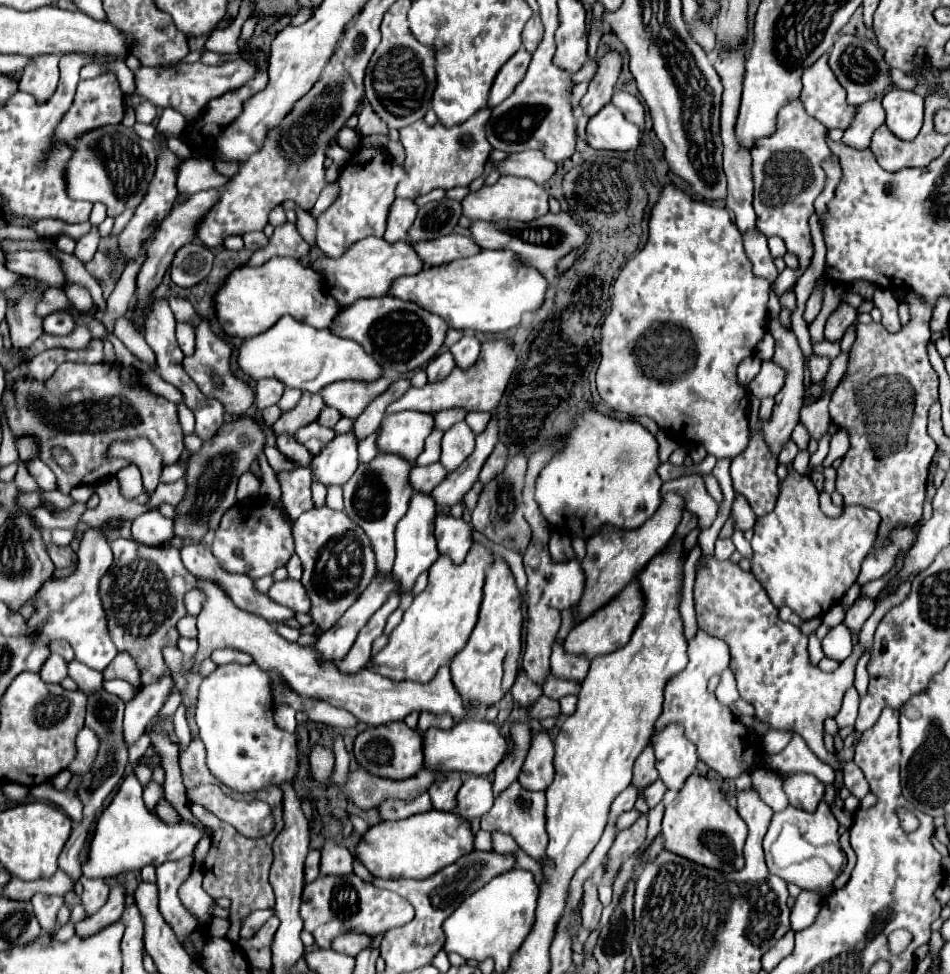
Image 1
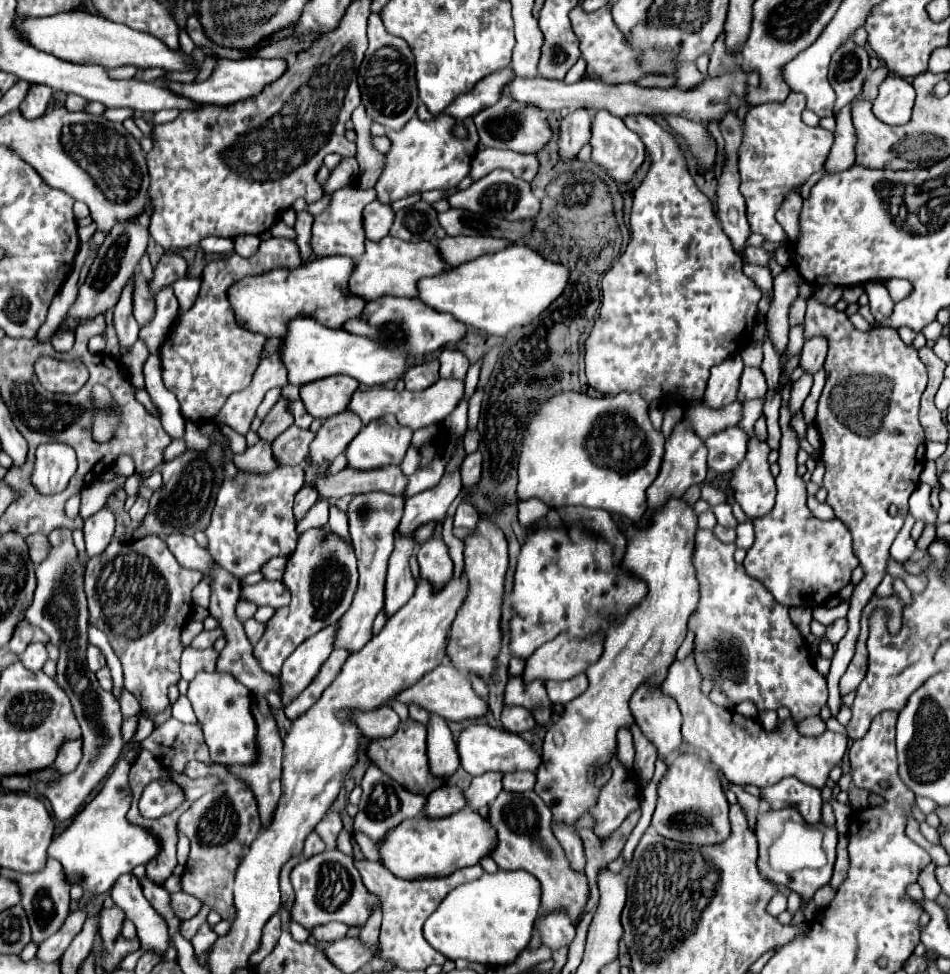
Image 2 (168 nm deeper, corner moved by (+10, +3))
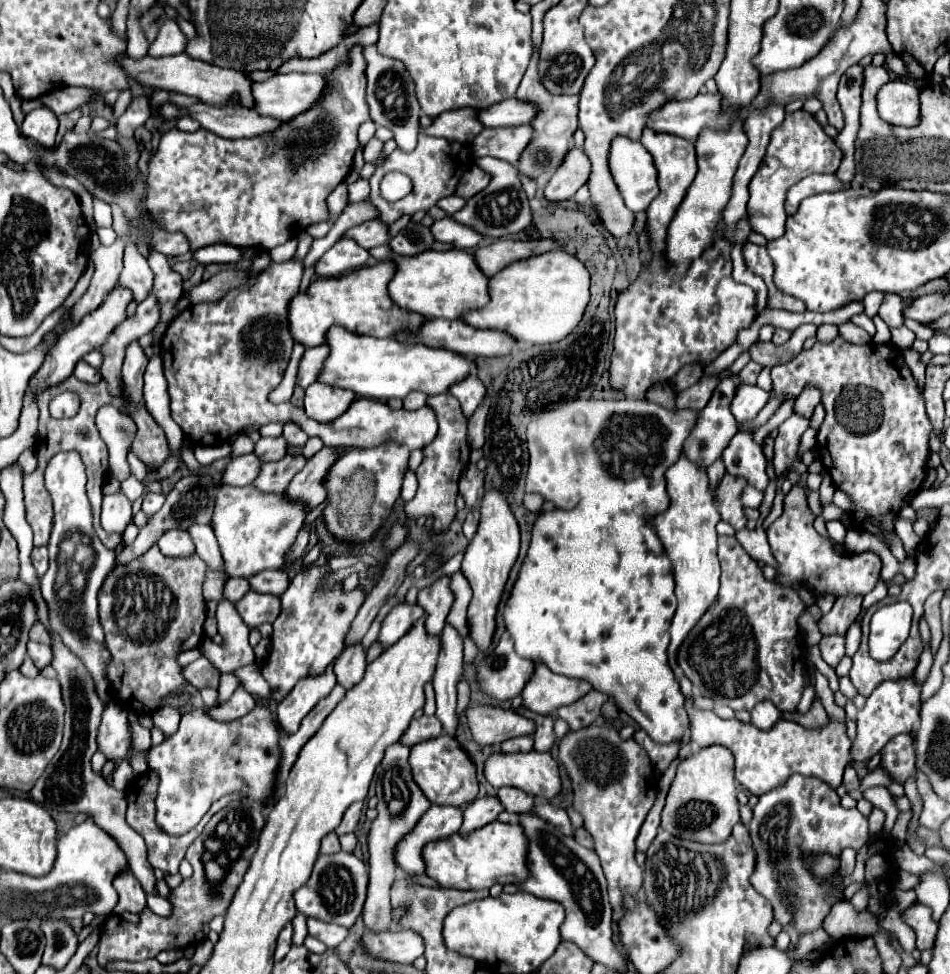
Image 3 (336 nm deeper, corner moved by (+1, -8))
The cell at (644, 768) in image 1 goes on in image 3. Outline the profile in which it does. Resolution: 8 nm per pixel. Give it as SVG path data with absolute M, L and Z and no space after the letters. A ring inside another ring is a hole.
M638 730L634 734L634 740L648 752L656 774L662 774L668 768L668 764L678 756L678 750L680 750L680 742L678 740L670 742L670 744L658 744L644 730Z

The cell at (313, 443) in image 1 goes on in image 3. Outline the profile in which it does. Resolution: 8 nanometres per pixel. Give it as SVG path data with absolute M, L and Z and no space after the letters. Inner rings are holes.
M284 456L278 462L266 462L260 466L260 474L254 480L254 488L264 494L282 494L290 484L290 478L294 478L294 474L298 474L304 464L304 456Z

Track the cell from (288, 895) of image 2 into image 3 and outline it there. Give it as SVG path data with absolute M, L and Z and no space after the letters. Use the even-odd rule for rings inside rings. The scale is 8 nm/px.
M298 913L292 920L294 934L292 937L292 943L295 945L303 945L303 942L308 935L307 930L307 917Z

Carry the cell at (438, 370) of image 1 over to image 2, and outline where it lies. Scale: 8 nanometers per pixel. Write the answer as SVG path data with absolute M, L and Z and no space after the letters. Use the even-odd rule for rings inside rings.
M431 359L419 365L413 365L405 375L405 389L409 391L421 391L427 389L429 385L433 385L439 379L439 361Z

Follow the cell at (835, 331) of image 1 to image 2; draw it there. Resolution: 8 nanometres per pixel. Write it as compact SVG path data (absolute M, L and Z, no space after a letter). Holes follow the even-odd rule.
M821 335L805 341L803 351L801 351L801 367L807 373L817 373L823 367L823 363L825 363L827 349L829 349L827 339L823 339Z

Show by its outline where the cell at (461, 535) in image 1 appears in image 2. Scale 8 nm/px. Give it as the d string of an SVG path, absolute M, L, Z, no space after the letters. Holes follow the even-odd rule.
M431 537L421 543L417 551L417 561L421 567L421 577L429 579L435 587L441 587L453 575L453 561L443 539Z

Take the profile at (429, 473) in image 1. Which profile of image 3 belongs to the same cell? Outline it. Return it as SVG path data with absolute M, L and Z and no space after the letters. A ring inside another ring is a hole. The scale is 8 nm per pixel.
M218 486L212 526L222 552L224 572L228 576L250 578L262 570L280 568L304 518L306 510L280 494L262 494L254 486Z

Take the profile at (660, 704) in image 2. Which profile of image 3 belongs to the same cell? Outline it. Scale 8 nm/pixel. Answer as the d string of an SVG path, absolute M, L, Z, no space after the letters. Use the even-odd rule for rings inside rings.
M636 478L634 482L628 482L628 484L622 484L620 480L616 480L604 492L594 492L594 494L582 496L578 506L572 508L572 510L554 508L550 512L540 512L536 522L534 522L534 528L532 528L532 540L530 540L528 554L526 554L526 558L522 562L520 574L518 574L512 590L510 590L510 596L506 600L502 616L504 616L506 630L508 630L510 638L514 640L516 652L522 658L528 658L528 660L532 660L536 664L546 664L556 674L590 682L594 686L594 690L608 694L622 712L626 712L630 718L634 718L638 722L638 726L642 730L646 730L648 736L654 742L668 744L672 740L682 740L682 736L688 730L690 720L688 720L688 712L686 712L686 706L684 706L684 694L680 692L680 682L676 680L676 676L674 676L674 672L672 672L672 668L668 664L668 654L666 654L668 652L668 642L670 642L668 628L670 628L672 616L676 612L674 574L672 574L672 564L668 560L668 554L664 552L662 542L658 542L660 538L658 538L658 534L654 530L654 522L646 520L646 508L648 506L650 506L648 480L646 478ZM634 503L643 504L644 516L642 516L641 509L633 509Z

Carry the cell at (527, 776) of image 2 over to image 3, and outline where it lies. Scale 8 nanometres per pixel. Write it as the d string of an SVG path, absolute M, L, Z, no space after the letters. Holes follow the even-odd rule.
M500 788L498 800L502 802L504 810L508 810L510 814L524 814L524 812L530 812L530 806L534 806L534 798L514 788Z

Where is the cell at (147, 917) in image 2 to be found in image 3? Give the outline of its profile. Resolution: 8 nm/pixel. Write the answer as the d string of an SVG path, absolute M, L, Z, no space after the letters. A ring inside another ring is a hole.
M126 868L122 870L122 874L118 874L114 878L114 888L120 896L118 906L116 906L116 914L120 914L122 910L130 910L134 914L140 914L146 908L146 896L144 890L140 886L140 882L134 878L134 874Z

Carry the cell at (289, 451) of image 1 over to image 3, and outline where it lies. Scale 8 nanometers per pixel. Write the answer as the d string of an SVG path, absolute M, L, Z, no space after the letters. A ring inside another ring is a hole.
M256 454L238 456L238 458L234 458L234 460L230 460L226 464L226 468L222 472L220 484L228 484L228 486L248 486L258 476L258 470L260 470L260 460L256 458Z

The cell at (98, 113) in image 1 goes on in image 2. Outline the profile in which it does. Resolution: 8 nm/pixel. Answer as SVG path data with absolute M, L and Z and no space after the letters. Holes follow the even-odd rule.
M69 93L69 95L67 95L67 101L65 101L65 109L67 109L67 111L85 111L87 103L89 103L89 101L85 101L83 97Z

